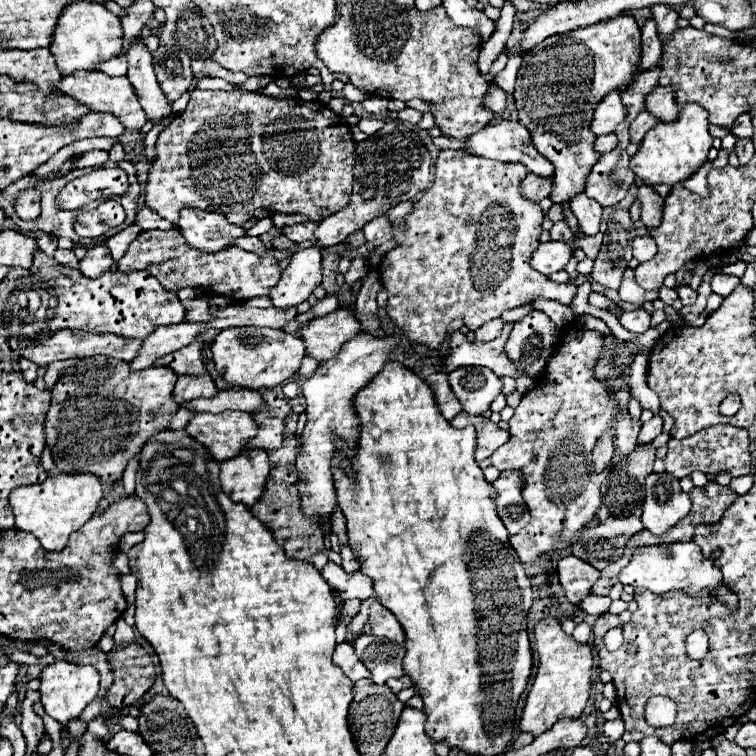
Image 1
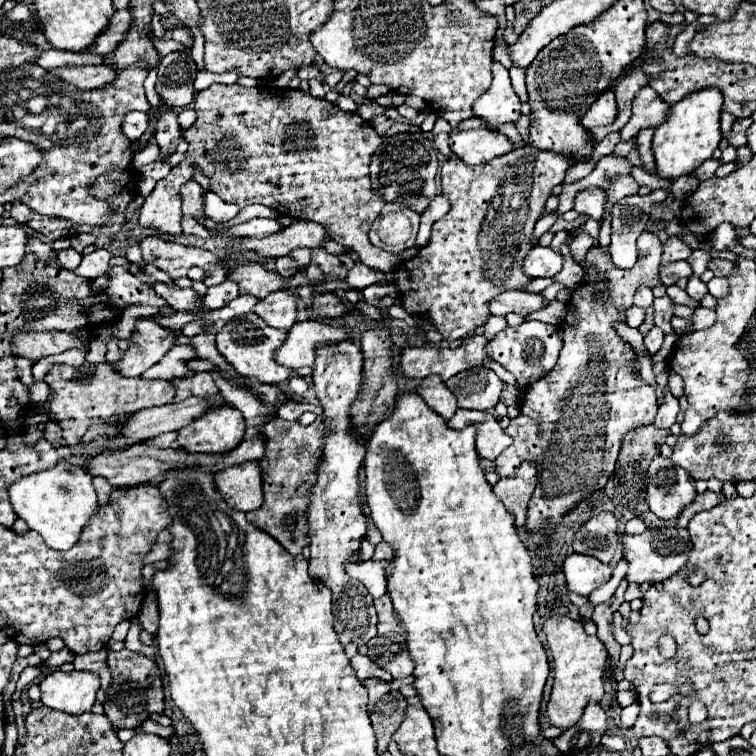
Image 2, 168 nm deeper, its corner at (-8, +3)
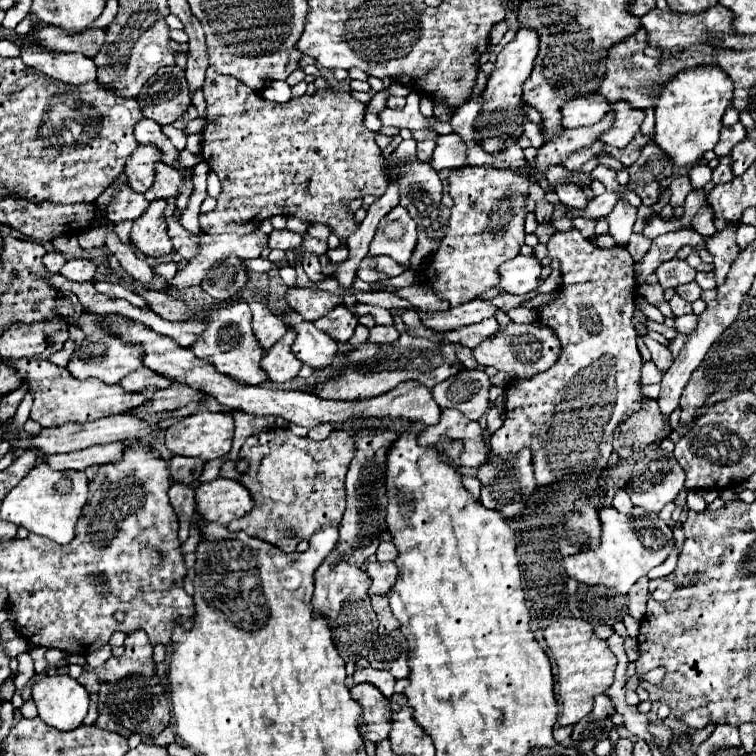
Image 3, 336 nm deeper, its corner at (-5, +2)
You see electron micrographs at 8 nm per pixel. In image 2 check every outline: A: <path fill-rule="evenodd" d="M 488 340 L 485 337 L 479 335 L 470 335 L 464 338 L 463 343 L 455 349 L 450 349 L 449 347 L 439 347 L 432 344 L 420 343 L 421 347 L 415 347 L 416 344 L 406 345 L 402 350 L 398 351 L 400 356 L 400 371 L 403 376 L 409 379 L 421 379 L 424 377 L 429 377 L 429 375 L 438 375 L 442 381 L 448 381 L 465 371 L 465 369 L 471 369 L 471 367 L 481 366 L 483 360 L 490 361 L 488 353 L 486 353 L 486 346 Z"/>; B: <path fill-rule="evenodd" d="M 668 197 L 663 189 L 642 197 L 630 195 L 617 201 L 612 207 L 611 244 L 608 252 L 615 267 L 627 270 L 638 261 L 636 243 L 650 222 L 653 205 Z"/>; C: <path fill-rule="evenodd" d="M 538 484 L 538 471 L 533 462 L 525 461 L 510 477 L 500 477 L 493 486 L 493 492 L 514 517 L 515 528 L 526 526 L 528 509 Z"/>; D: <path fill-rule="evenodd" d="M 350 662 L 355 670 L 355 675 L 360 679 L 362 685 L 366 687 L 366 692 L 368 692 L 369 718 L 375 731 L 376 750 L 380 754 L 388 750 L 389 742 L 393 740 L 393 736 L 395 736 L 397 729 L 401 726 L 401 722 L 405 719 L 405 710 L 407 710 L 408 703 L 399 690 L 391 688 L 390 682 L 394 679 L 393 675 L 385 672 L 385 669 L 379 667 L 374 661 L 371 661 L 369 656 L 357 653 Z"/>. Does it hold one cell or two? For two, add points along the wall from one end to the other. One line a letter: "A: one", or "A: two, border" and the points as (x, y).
A: one
B: one
C: one
D: two, border (361, 681), (364, 678), (375, 677), (389, 682)

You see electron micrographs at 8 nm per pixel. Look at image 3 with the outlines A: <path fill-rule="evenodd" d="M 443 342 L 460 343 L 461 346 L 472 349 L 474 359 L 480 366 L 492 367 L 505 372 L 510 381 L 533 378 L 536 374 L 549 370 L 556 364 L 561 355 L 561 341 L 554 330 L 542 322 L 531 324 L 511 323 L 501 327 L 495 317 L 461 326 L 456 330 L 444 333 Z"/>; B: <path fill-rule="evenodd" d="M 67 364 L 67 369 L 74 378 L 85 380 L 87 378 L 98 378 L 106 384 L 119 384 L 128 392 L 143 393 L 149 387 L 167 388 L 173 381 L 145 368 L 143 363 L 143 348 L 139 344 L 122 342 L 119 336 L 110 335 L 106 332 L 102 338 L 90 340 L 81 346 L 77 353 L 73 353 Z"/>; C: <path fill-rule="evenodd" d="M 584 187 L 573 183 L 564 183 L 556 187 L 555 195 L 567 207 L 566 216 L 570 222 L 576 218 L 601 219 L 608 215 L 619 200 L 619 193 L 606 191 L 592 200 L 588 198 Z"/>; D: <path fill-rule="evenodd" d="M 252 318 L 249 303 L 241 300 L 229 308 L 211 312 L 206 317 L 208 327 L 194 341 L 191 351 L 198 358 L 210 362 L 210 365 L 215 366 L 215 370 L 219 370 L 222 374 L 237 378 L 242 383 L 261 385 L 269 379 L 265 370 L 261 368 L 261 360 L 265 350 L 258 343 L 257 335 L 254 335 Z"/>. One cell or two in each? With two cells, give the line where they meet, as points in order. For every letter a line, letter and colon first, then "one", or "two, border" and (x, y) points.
A: two, border (501, 327), (496, 333), (482, 339), (472, 349)
B: two, border (143, 367), (128, 373), (118, 382)
C: two, border (590, 200), (584, 208), (570, 207), (567, 209)
D: one

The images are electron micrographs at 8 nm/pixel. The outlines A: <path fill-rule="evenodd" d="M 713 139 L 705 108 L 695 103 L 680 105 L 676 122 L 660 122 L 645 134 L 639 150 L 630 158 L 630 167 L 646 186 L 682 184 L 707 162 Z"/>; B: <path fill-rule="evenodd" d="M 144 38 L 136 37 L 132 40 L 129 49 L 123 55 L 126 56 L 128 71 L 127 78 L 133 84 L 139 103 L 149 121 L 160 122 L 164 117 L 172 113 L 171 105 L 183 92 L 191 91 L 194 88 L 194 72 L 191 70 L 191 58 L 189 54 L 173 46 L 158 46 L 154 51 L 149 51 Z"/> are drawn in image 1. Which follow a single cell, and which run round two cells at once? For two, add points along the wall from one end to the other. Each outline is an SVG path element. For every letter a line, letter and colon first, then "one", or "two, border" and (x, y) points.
A: one
B: two, border (152, 51), (151, 61), (156, 82), (168, 101)

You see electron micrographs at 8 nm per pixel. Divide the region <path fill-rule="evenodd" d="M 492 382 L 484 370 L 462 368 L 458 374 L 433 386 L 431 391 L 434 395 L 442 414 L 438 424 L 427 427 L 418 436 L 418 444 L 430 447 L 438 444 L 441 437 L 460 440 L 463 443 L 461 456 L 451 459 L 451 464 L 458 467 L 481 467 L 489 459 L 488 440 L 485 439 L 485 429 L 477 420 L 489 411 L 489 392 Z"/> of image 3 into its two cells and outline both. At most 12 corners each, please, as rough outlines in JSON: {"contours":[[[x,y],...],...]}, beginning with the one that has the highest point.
{"contours":[[[462,368],[433,386],[440,409],[477,421],[489,411],[492,382]],[[442,409],[438,424],[420,433],[430,447],[441,437],[463,443],[451,459],[481,467],[489,459],[485,429],[459,410]]]}

